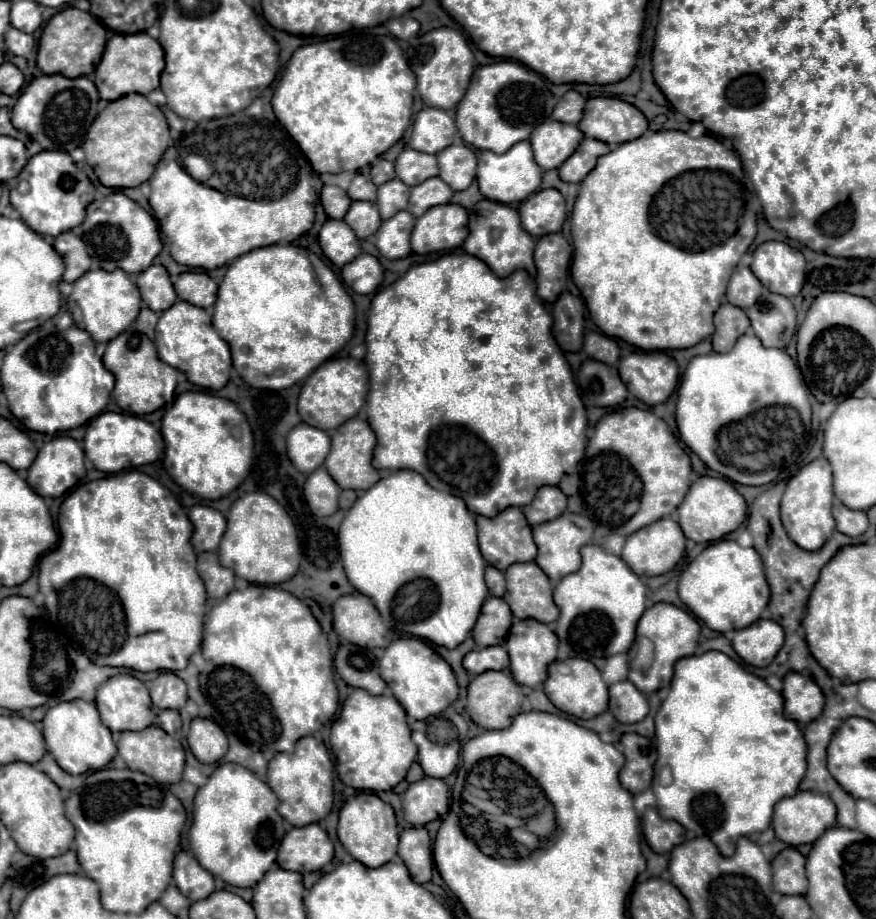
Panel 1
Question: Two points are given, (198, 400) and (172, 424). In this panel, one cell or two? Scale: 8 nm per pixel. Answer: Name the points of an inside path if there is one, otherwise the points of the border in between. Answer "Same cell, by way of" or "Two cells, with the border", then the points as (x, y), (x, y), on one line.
Same cell, by way of (191, 396), (172, 412), (169, 418)

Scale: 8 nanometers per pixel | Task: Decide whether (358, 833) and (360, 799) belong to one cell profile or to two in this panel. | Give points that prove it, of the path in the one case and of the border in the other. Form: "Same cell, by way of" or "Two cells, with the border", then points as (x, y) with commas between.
Same cell, by way of (359, 833), (355, 812)

